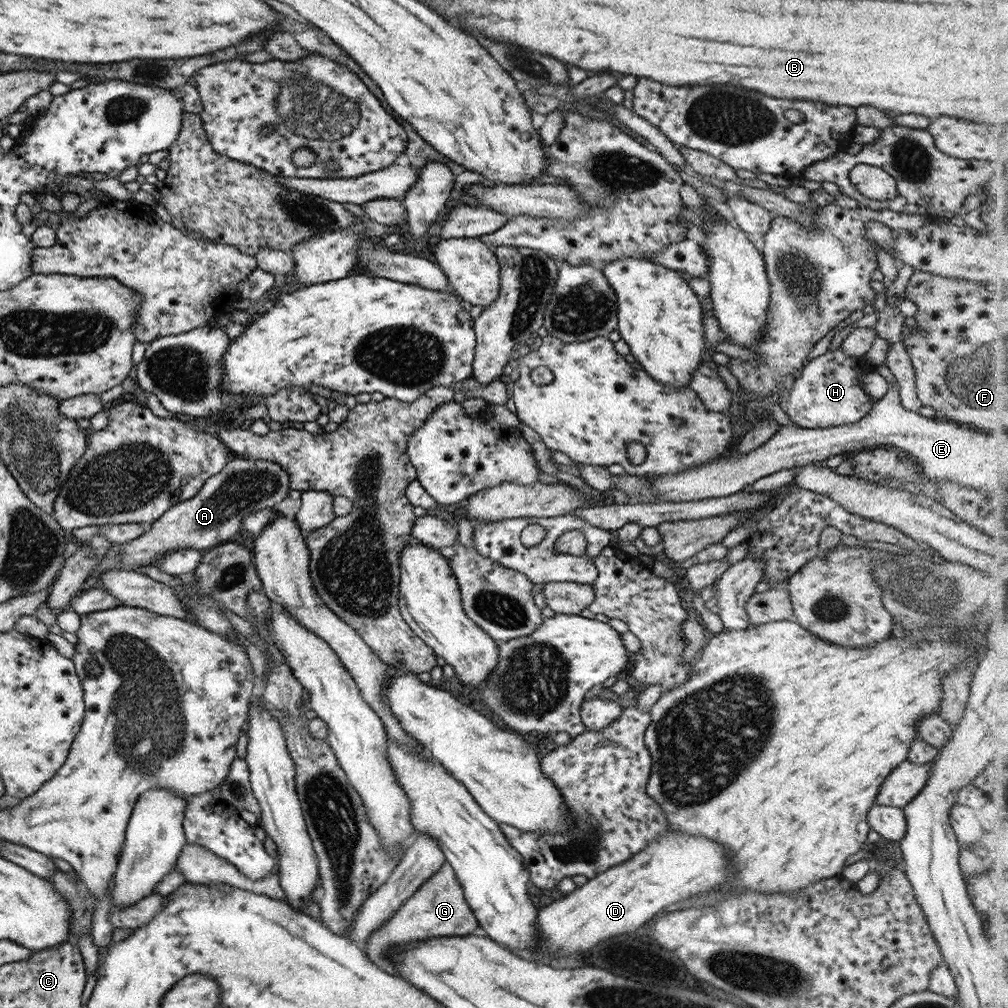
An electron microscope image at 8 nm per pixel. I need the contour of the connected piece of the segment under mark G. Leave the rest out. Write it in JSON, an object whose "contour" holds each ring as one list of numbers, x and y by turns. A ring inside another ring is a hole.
{"contour":[[443,863,409,899,405,900,400,909,369,935,365,942,365,954,376,967,397,977,396,970,388,960,388,950,398,945,391,944,407,944,433,937,465,936,477,926,477,919,463,898,462,886,457,882,449,864]]}

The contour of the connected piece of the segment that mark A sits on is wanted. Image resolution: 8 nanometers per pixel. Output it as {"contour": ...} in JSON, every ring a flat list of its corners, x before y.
{"contour":[[230,458,227,463,225,463,225,466,213,476,210,476,205,480,205,482,201,485,201,488,197,491,197,494,195,496,192,496,189,500,183,500,180,503,173,505,169,510,166,510,165,512,161,513,161,516,157,517,157,520,154,520,152,523,147,525,147,528,143,533,141,533,137,538,131,539,129,542,126,542,125,544,112,544,112,546,119,546,121,551,119,554,114,554,114,550,108,548,108,550,103,554,103,558,101,558,101,561,97,564,97,566,92,570,90,575,83,581,82,588,80,590,83,592,87,589,92,589,98,586,98,576,100,575,100,572,108,571,113,569,119,569,119,570,135,570,138,567,141,566,149,566,149,565,155,565,155,562,157,562,157,558,161,558,161,556,165,556,165,553,168,553,169,551,178,549,178,548,192,548,195,550,198,550,200,552,204,552,208,549,211,549,212,547,215,547,216,545,222,544,223,542,227,542,233,534,235,534,239,530,239,526,242,525,242,520,247,516,250,512,255,512,256,510,263,509,263,508,272,508,275,506,275,504,279,504,283,498,287,497,287,492,289,492,290,488,289,486,289,479,288,476,278,464,275,464,274,462,269,462,266,460,251,460,251,459,243,459,243,458]]}

